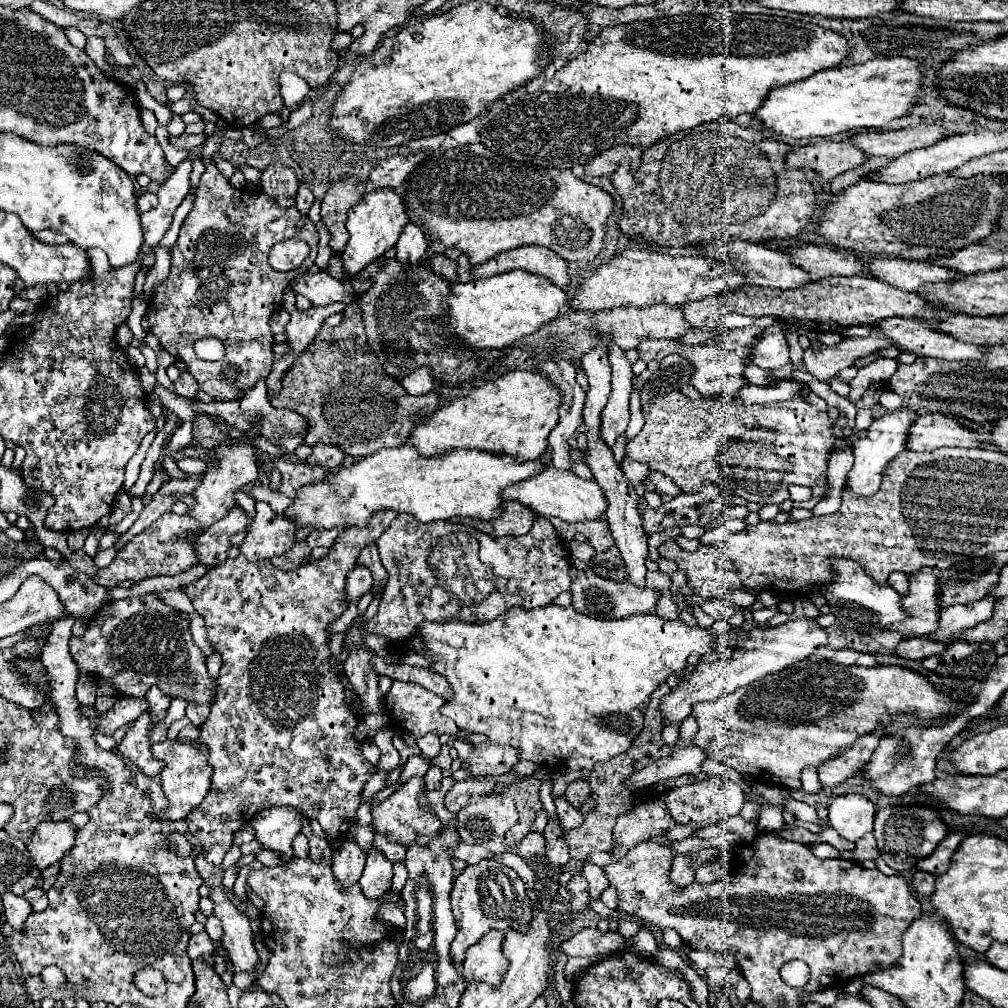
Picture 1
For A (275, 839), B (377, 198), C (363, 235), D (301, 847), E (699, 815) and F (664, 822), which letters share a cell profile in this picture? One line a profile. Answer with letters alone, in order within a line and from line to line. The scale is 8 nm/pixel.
A
B C
D
E
F

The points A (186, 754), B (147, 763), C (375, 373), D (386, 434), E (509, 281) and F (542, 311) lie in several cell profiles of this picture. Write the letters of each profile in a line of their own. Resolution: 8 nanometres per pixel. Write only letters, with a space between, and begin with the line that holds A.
A
B
C D
E F

